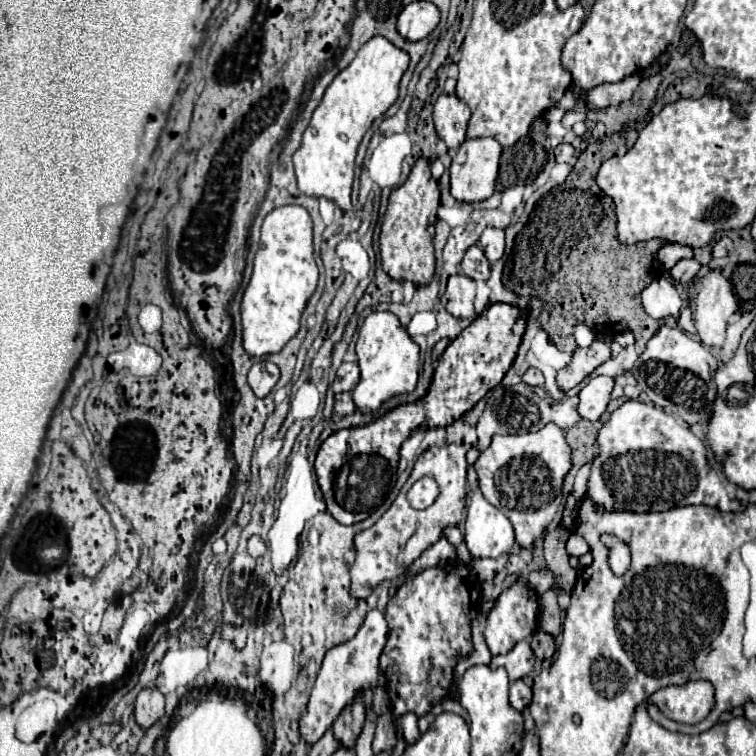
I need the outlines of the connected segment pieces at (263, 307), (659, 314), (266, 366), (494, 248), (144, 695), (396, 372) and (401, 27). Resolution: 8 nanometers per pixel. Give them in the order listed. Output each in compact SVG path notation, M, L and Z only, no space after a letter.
M284 205L268 213L262 225L260 247L254 257L252 279L244 291L240 312L242 345L254 357L282 351L298 333L306 301L318 283L318 267L312 255L312 219L300 205Z
M664 277L654 279L644 291L642 291L642 305L645 311L656 319L666 319L668 315L678 317L678 309L682 305L682 299L676 291L676 287L666 281Z
M262 361L256 363L250 373L248 373L248 385L252 387L256 397L266 397L270 393L270 389L276 385L276 381L280 379L280 371L274 363L270 361Z
M486 227L480 237L480 247L484 249L490 263L498 261L504 253L504 231L496 227Z
M142 689L134 703L134 719L138 727L150 729L164 715L164 695L158 689Z
M372 311L360 331L356 341L356 355L360 365L360 381L352 389L352 397L356 407L366 411L376 411L386 399L398 395L398 393L410 393L416 387L418 381L418 369L420 369L420 347L412 341L404 325L398 321L398 317L390 311Z
M416 1L404 7L398 15L396 29L406 41L420 41L424 39L440 21L440 11L428 1Z

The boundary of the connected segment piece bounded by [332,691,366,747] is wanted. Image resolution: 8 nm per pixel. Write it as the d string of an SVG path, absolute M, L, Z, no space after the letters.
M358 691L354 701L350 705L346 705L342 709L342 713L338 715L338 719L332 723L332 731L336 733L336 737L340 737L342 745L354 747L354 743L362 731L362 725L364 725L364 715L366 715L364 693Z

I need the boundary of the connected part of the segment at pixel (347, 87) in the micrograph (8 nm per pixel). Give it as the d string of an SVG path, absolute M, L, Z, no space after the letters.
M372 37L358 49L352 63L334 77L304 131L300 149L292 157L298 189L304 195L326 197L344 211L352 209L350 191L354 181L356 149L374 119L384 115L398 99L398 85L406 69L408 55L404 51L396 49L384 37Z

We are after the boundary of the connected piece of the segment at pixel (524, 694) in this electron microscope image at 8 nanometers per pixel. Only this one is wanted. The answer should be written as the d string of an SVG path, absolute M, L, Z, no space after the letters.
M512 681L510 683L510 705L518 711L522 711L524 707L528 707L532 701L532 689L522 681Z

